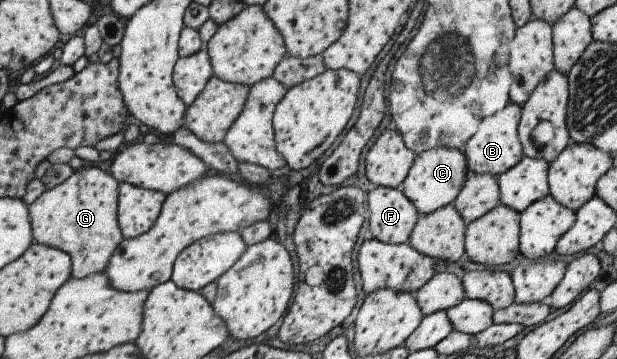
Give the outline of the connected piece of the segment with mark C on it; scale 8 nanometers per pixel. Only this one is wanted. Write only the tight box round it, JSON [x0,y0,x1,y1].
[400,147,468,215]

